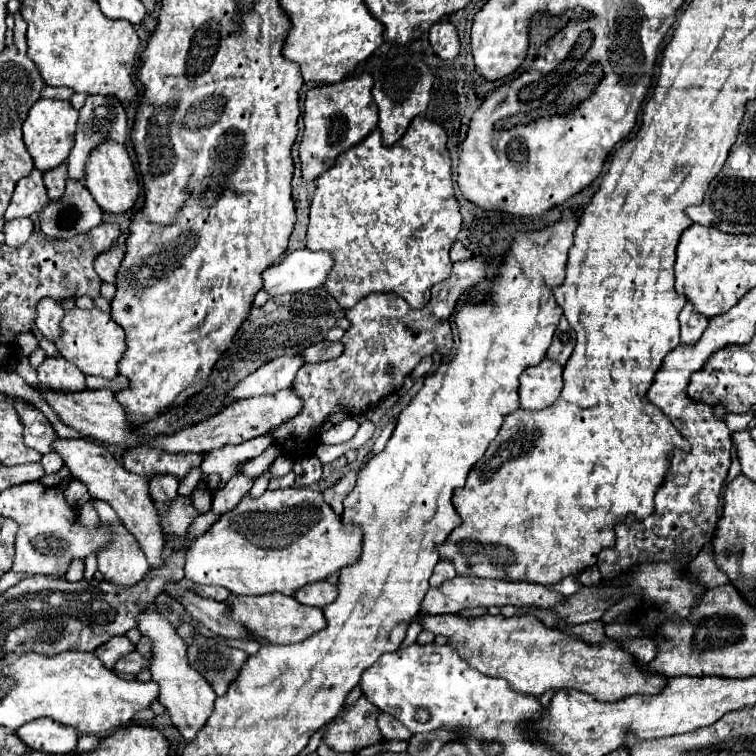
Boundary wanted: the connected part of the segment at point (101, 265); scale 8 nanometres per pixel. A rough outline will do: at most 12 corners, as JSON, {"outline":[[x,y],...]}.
{"outline":[[115,244],[95,256],[101,280],[115,282],[125,250]]}

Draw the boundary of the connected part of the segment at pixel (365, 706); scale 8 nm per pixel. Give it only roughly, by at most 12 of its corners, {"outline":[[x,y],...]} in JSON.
{"outline":[[361,696],[321,736],[333,752],[383,740],[379,708]]}

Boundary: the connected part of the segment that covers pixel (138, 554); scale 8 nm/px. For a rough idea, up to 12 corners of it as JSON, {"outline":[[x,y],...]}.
{"outline":[[95,500],[113,528],[97,556],[105,580],[137,584],[149,564],[135,536],[107,502]]}

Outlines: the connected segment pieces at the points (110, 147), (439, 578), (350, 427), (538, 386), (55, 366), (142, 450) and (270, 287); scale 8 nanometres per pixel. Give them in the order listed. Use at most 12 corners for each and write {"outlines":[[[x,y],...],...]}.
{"outlines":[[[103,140],[85,164],[85,186],[109,214],[139,198],[123,144]],[[439,560],[431,586],[457,576],[451,560]],[[351,417],[321,434],[326,445],[349,441],[359,424]],[[545,358],[521,374],[521,408],[551,406],[563,366]],[[61,356],[45,358],[39,382],[53,390],[79,392],[85,374]],[[139,446],[123,466],[147,478],[173,474],[179,482],[199,468],[201,454],[169,454]],[[301,248],[263,272],[271,296],[319,288],[333,256]]]}

